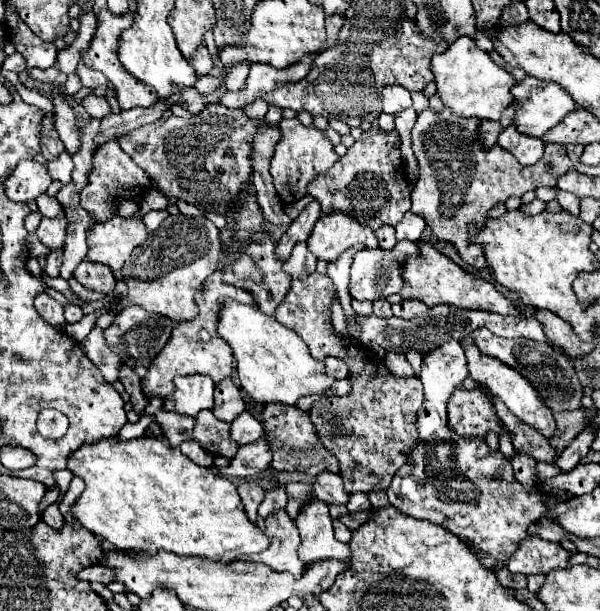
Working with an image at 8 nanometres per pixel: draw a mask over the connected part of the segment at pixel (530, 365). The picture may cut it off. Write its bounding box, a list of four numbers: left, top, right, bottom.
[469,329,583,415]

